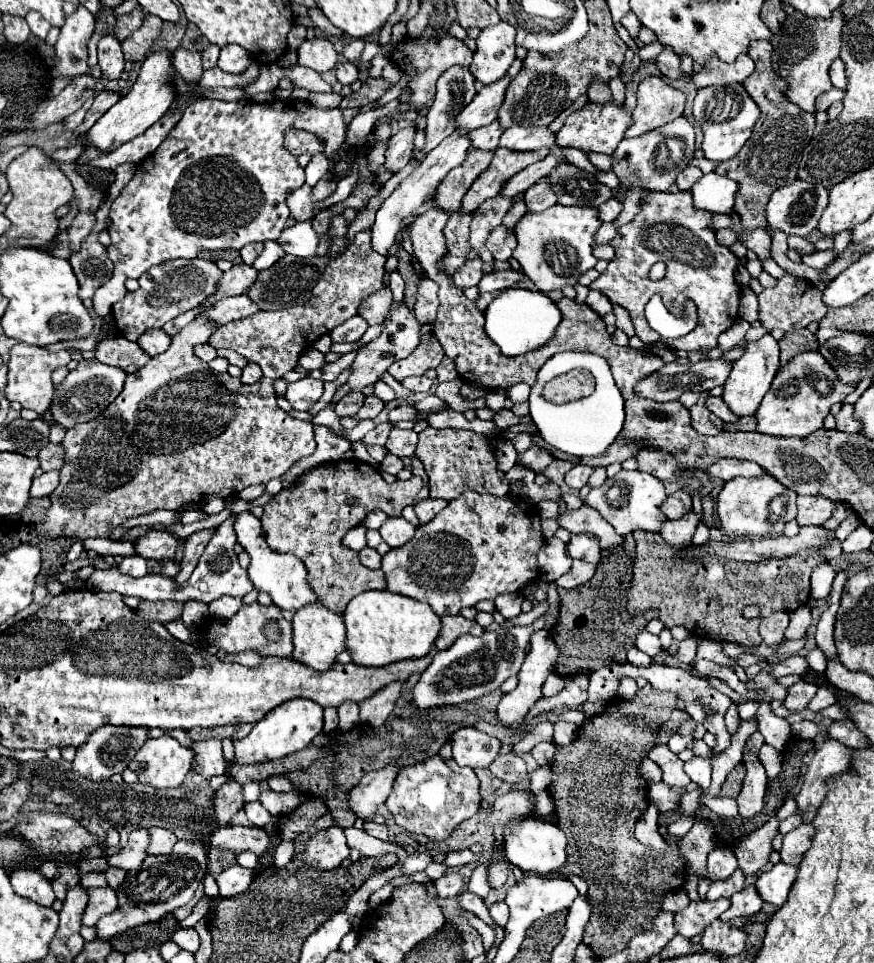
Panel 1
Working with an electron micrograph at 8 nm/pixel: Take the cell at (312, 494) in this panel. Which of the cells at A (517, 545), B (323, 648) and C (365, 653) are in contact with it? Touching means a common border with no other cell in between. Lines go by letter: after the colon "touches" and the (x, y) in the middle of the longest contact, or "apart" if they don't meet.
A: touches (384, 578)
B: touches (329, 608)
C: touches (359, 594)

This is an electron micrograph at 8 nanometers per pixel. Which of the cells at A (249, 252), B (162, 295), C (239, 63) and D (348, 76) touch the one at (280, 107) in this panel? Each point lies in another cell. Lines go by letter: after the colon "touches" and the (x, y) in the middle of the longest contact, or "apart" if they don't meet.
A: touches (250, 242)
B: touches (166, 261)
C: apart
D: apart

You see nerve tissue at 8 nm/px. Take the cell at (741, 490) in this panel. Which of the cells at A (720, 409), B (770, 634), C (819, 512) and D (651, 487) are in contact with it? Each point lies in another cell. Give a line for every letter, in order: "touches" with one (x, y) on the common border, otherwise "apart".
A: apart
B: apart
C: touches (796, 507)
D: apart

